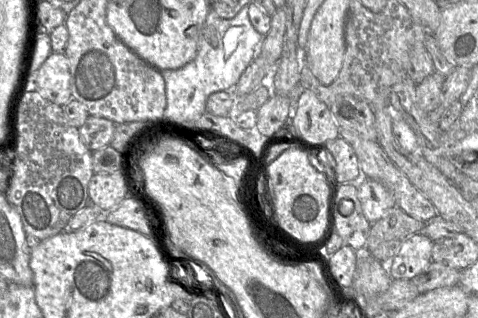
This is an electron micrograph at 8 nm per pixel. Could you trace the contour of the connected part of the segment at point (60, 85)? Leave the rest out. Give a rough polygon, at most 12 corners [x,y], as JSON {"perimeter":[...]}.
{"perimeter":[[50,54],[34,90],[59,106],[72,100],[69,61]]}

